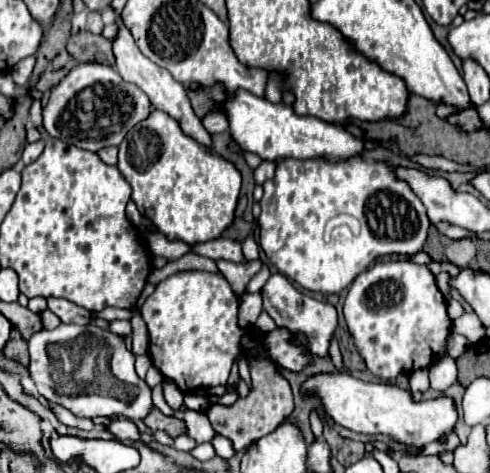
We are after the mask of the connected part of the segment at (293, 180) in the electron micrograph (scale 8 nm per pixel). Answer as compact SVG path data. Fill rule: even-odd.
M319 157L285 159L277 165L275 177L263 183L263 189L265 193L259 215L259 243L281 275L287 275L287 279L309 291L339 293L351 285L353 279L363 273L377 257L391 253L413 255L421 251L431 225L421 199L411 191L407 181L399 179L389 165L379 161L365 161L361 157L349 157L343 161L327 161ZM339 213L355 215L361 221L361 235L353 239L353 245L329 245L323 239L325 223Z

